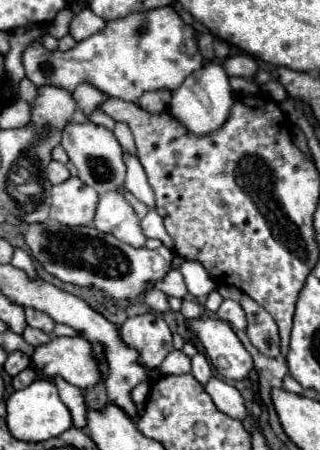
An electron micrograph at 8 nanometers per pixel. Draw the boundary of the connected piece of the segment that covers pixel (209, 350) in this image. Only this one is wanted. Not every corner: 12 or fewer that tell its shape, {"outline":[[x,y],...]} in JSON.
{"outline":[[227,322],[185,326],[221,376],[243,380],[253,360]]}

